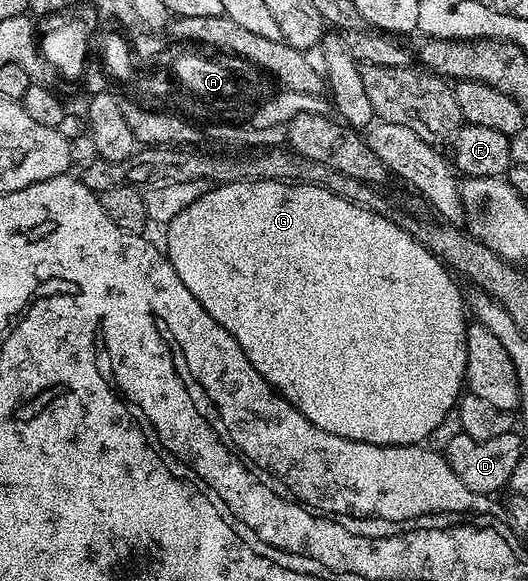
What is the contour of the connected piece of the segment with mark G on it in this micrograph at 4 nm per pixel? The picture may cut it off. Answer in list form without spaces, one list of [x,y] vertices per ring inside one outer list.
[[[236,181],[235,183],[214,184],[199,199],[195,199],[187,207],[183,207],[183,211],[179,211],[175,215],[175,219],[169,221],[164,233],[164,252],[175,267],[175,275],[179,275],[179,279],[183,279],[183,287],[187,287],[187,291],[191,291],[191,295],[195,295],[195,299],[199,299],[203,311],[207,311],[207,315],[211,315],[211,319],[215,319],[215,323],[219,323],[219,327],[223,327],[223,331],[231,334],[235,339],[235,343],[239,343],[239,347],[243,347],[243,355],[247,355],[247,359],[251,359],[255,371],[259,371],[259,375],[263,375],[263,379],[267,384],[272,389],[276,389],[285,400],[293,404],[306,419],[311,423],[315,423],[315,427],[319,427],[328,433],[339,435],[343,439],[362,441],[372,445],[421,445],[428,442],[431,431],[435,431],[435,427],[439,427],[439,423],[443,423],[445,416],[454,412],[455,406],[463,392],[463,386],[466,384],[467,343],[465,342],[465,331],[467,328],[467,305],[463,300],[463,293],[461,297],[461,289],[456,285],[458,282],[455,280],[454,274],[435,254],[427,251],[427,247],[423,247],[423,243],[419,243],[407,231],[403,231],[403,227],[399,227],[392,216],[384,217],[375,211],[359,207],[355,203],[335,195],[323,185],[290,183],[288,181]]]

